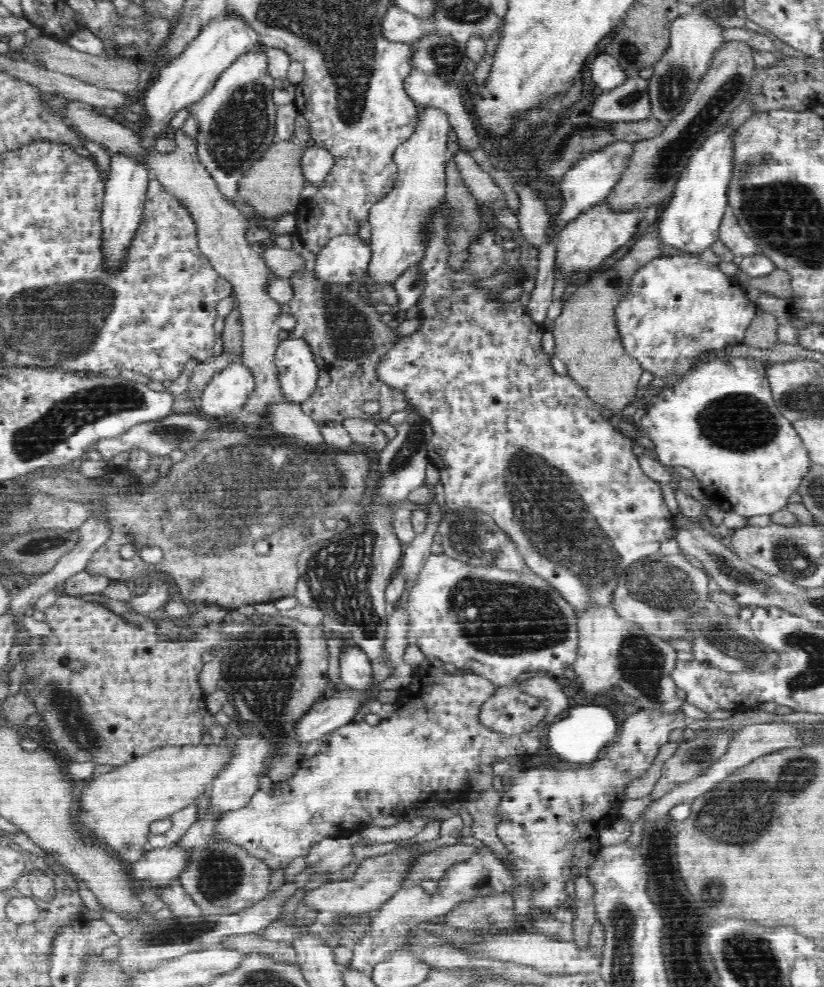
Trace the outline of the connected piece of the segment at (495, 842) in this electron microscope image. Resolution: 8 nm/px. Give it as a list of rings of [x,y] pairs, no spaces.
[[[493,789],[480,793],[481,797],[477,801],[465,802],[473,818],[473,823],[469,827],[470,834],[474,838],[487,843],[488,847],[492,848],[498,854],[498,858],[502,858],[503,862],[508,862],[504,856],[500,856],[500,854],[506,852],[506,846],[500,844],[500,838],[496,833],[498,824],[502,822],[502,817],[498,813],[502,795]]]

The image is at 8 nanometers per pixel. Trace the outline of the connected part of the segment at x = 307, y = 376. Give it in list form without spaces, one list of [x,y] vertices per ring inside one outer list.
[[[288,335],[278,344],[275,365],[283,396],[288,402],[301,405],[319,387],[317,382],[322,367],[310,343],[302,336]]]

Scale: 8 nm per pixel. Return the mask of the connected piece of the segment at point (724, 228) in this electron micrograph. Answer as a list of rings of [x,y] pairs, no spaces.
[[[727,206],[724,218],[720,222],[719,240],[722,241],[735,256],[752,256],[758,253],[759,246],[745,233],[739,225],[731,208]]]

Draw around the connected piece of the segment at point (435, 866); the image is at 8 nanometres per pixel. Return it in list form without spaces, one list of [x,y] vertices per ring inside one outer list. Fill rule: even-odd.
[[[456,843],[455,845],[442,846],[434,851],[421,853],[410,866],[404,882],[420,884],[422,880],[439,880],[444,872],[462,859],[472,855],[472,845]]]

